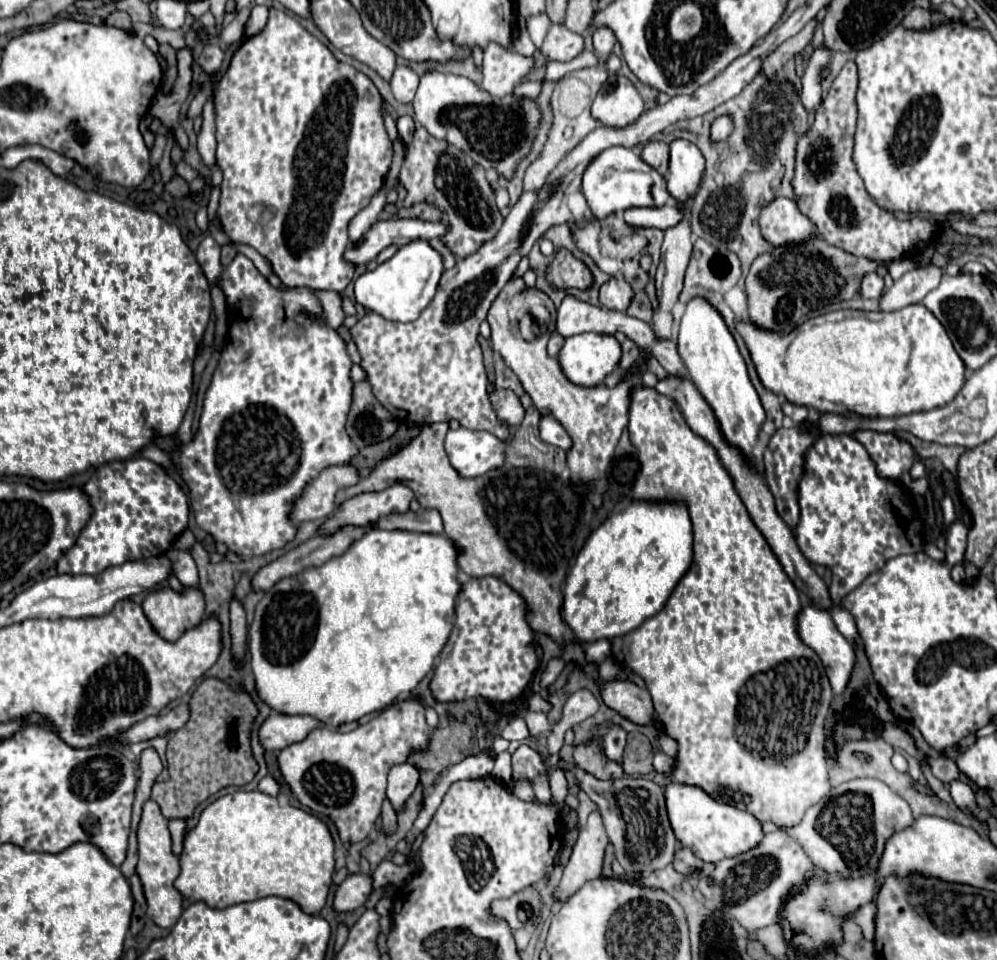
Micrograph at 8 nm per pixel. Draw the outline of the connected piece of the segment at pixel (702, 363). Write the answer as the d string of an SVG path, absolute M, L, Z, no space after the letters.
M695 296L695 300L687 304L685 314L679 322L677 342L679 342L679 354L687 366L689 378L693 380L693 384L699 388L703 398L713 408L725 440L737 446L747 456L747 460L753 462L749 454L757 442L759 428L765 420L765 410L749 380L745 360L733 340L733 334L729 332L719 310L703 296Z

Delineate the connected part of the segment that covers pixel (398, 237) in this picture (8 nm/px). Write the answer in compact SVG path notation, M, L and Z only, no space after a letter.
M393 218L385 222L377 222L363 238L359 246L351 246L345 250L345 258L355 266L361 266L373 258L387 246L405 246L413 240L429 240L445 236L447 228L441 220L425 222L415 218Z

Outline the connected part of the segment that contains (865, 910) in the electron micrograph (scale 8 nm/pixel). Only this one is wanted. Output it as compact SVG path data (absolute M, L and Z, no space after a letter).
M871 902L871 904L861 906L857 910L857 914L853 914L853 920L863 928L863 934L867 940L873 940L873 936L875 936L875 912L877 912L877 908Z

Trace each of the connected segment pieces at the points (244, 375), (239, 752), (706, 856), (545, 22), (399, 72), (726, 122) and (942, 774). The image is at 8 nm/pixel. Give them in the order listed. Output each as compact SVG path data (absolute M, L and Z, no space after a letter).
M211 235L205 236L195 256L211 286L223 290L229 308L242 318L229 326L227 344L205 394L199 434L179 448L173 448L175 436L157 438L157 444L171 450L173 462L189 486L190 508L197 524L216 542L225 542L229 550L243 556L261 556L295 538L297 524L291 522L291 512L305 486L323 468L351 462L359 454L345 430L353 392L353 362L345 340L335 328L327 326L313 290L273 288L243 254L237 254L229 266L221 266L219 244Z
M209 678L197 688L201 698L191 698L189 722L179 728L167 744L169 780L155 784L151 800L155 800L165 818L191 818L195 808L209 796L227 786L245 786L259 772L259 764L251 752L251 730L259 714L253 698L245 690L233 690L219 678Z
M673 782L665 788L665 798L667 798L669 820L671 820L677 840L703 862L715 864L723 858L731 858L731 856L749 852L765 836L761 830L761 822L755 816L735 806L713 800L709 794L705 794L697 786L685 786L685 784Z
M537 14L537 16L529 18L529 34L531 34L531 40L537 48L543 44L543 38L549 30L549 24L551 24L551 20L545 14Z
M397 66L393 80L391 80L391 90L399 102L411 102L415 98L419 86L419 76L409 68L409 66Z
M721 116L721 118L717 118L717 120L713 122L713 126L711 126L711 138L713 138L713 140L725 140L725 138L731 134L731 130L733 130L731 118L729 118L729 116Z
M939 756L939 758L931 760L931 772L943 782L951 782L959 776L957 764L951 758L945 758L945 756Z

